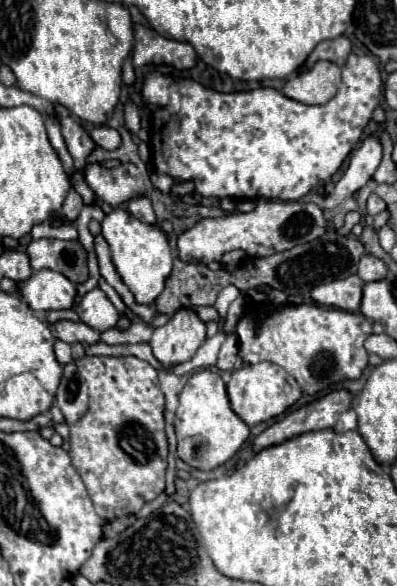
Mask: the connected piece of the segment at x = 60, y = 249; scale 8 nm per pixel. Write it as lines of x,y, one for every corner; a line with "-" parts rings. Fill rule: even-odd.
49,238
33,240
27,246
27,254
31,260
31,268
35,272
51,268
63,272
71,282
87,280
87,252
79,240
75,242
49,240

